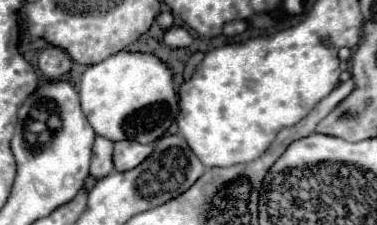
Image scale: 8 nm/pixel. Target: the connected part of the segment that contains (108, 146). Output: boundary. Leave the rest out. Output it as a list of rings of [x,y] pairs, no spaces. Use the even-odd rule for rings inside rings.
[[[97,136],[95,146],[93,146],[93,158],[91,158],[91,176],[95,180],[99,180],[115,170],[113,160],[111,160],[111,152],[113,152],[113,142]]]

